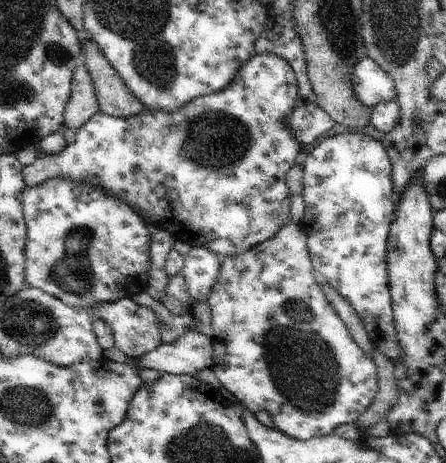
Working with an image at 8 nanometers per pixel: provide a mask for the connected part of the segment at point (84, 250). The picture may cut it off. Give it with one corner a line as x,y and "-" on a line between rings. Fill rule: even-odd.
52,178
39,186
27,187
21,196
23,214
28,228
25,246
25,282
27,286
33,286
43,290
73,307
94,308
106,302
118,302
123,298
132,299
136,294
146,291
150,272
150,242
152,242
153,228
138,212
134,212
132,206
128,206
124,200
114,198
114,194
108,194
102,186
94,186
92,178
84,178
82,182
74,182
74,178

